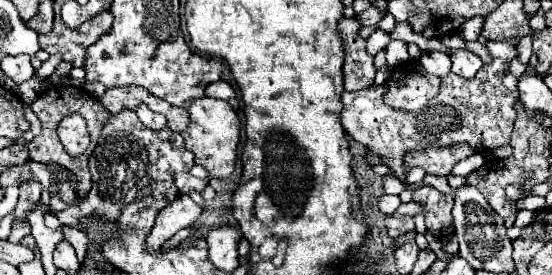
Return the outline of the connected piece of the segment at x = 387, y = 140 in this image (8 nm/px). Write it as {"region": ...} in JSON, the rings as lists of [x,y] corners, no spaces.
{"region":[[[488,40],[486,48],[492,62],[484,64],[470,80],[456,74],[444,76],[440,92],[430,100],[430,108],[424,108],[422,112],[402,112],[390,108],[384,102],[386,84],[374,84],[358,92],[342,92],[342,126],[366,150],[378,154],[382,162],[392,170],[392,174],[400,180],[404,180],[408,174],[404,166],[406,152],[426,150],[430,144],[470,144],[474,152],[490,152],[498,146],[508,144],[514,130],[514,104],[518,98],[518,80],[510,74],[510,60],[516,58],[516,48],[512,44],[494,40]]]}

